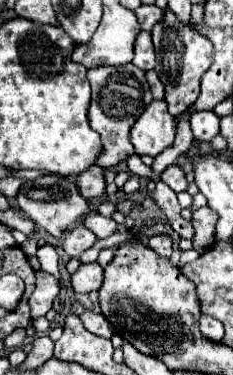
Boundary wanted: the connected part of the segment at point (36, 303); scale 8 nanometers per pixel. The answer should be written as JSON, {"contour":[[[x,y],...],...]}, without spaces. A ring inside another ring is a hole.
{"contour":[[[39,270],[39,272],[37,272],[37,286],[35,286],[35,290],[33,290],[31,298],[29,298],[31,318],[45,316],[45,314],[51,310],[53,300],[55,300],[55,296],[59,294],[59,290],[61,290],[61,288],[59,288],[59,282],[57,282],[51,274]]]}

